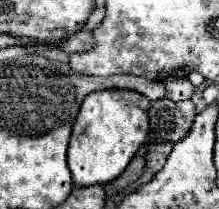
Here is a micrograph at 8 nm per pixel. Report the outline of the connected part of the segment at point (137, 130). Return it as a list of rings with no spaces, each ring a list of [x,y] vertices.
[[[100,90],[88,94],[76,116],[68,146],[68,168],[76,186],[108,184],[118,178],[148,136],[150,100],[132,90]]]

